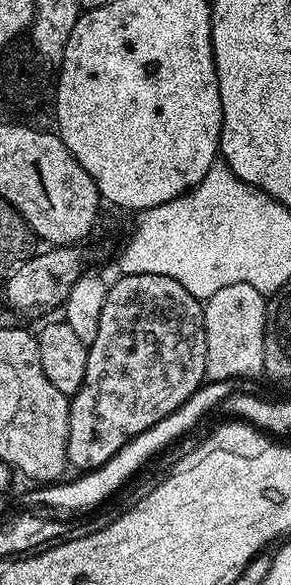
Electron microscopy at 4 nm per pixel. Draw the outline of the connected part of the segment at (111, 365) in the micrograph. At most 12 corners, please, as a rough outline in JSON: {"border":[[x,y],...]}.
{"border":[[109,283],[66,460],[100,468],[203,385],[200,299]]}

